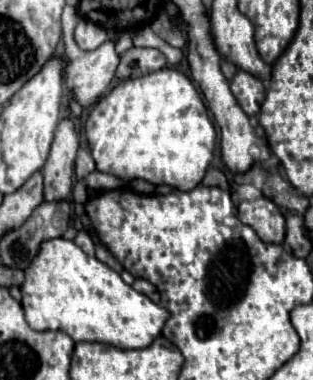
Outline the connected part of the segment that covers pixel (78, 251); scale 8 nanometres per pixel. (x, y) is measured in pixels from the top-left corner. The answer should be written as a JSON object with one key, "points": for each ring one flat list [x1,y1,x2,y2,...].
{"points":[[51,239,51,243,43,243,39,255,31,261,31,267,25,271,25,283,21,287,23,293,23,309,27,323,35,331,63,331,75,343,79,341,95,341,107,343,119,349,143,349,153,343,155,337,161,335,165,321,169,319,169,311,157,303,153,303,147,295,135,291,127,285,119,273,101,263,97,257,87,255,81,247,67,239]]}

